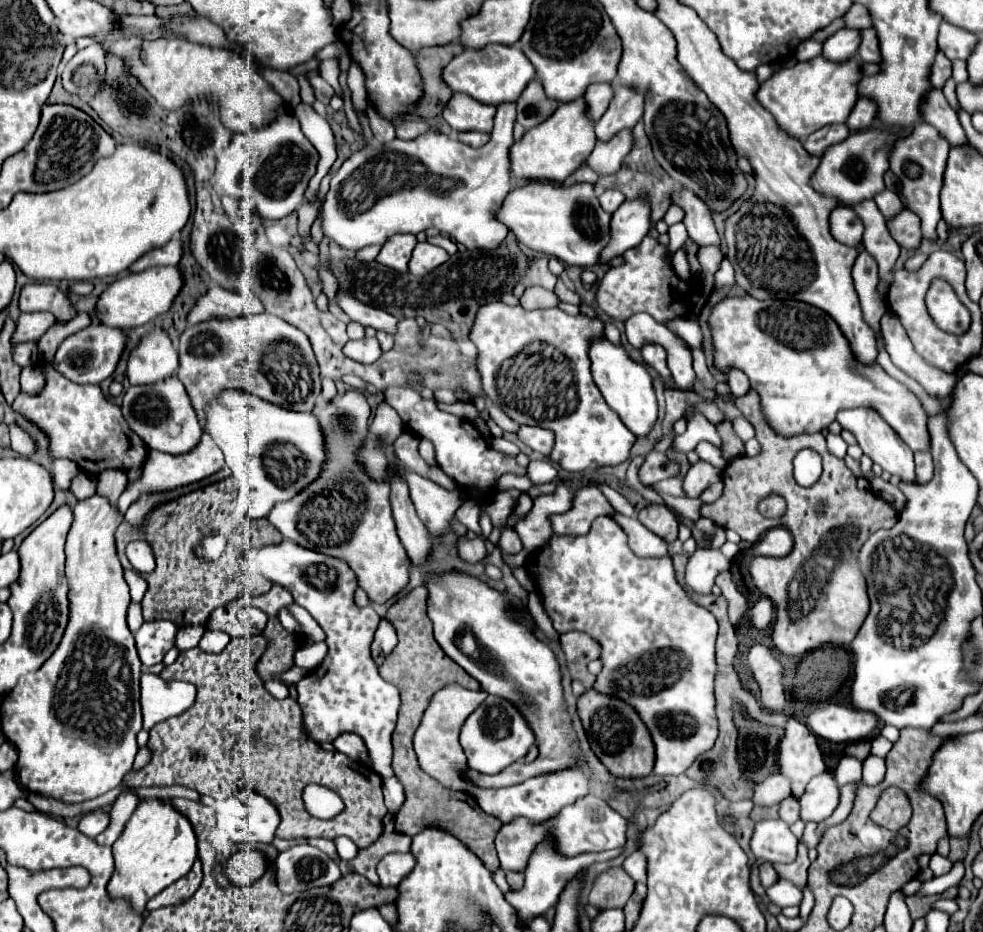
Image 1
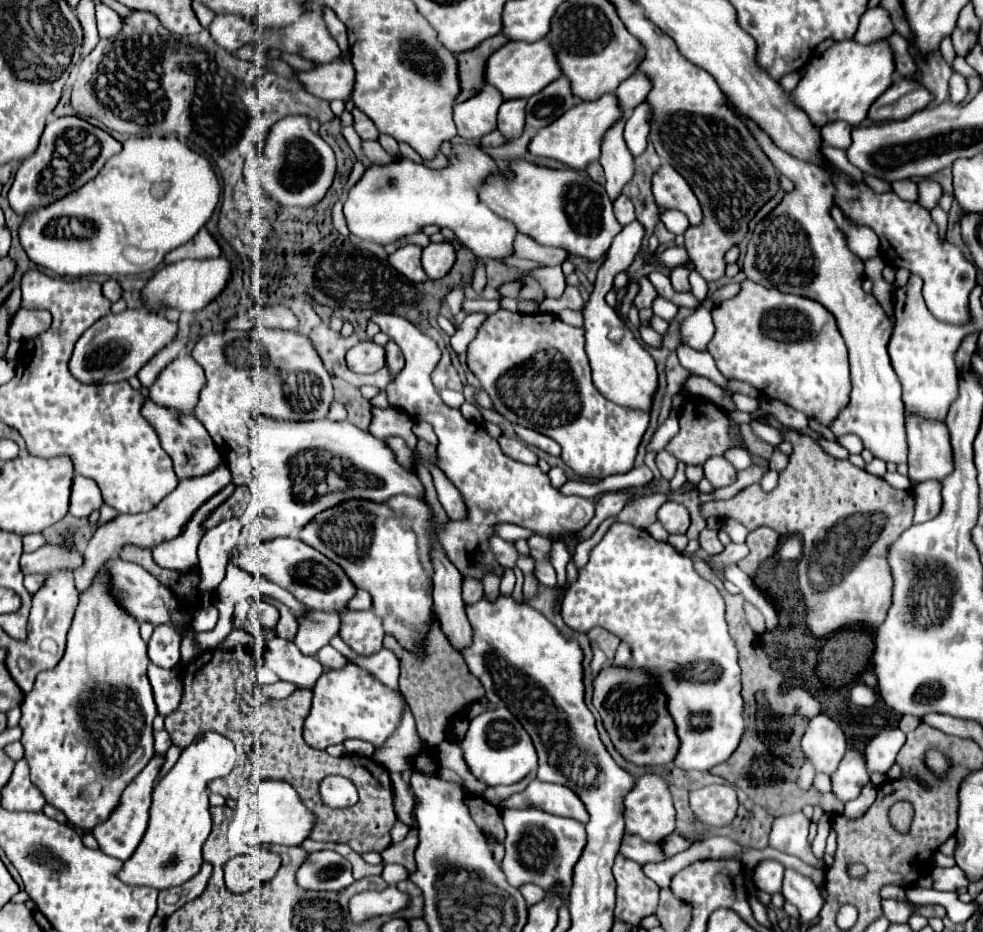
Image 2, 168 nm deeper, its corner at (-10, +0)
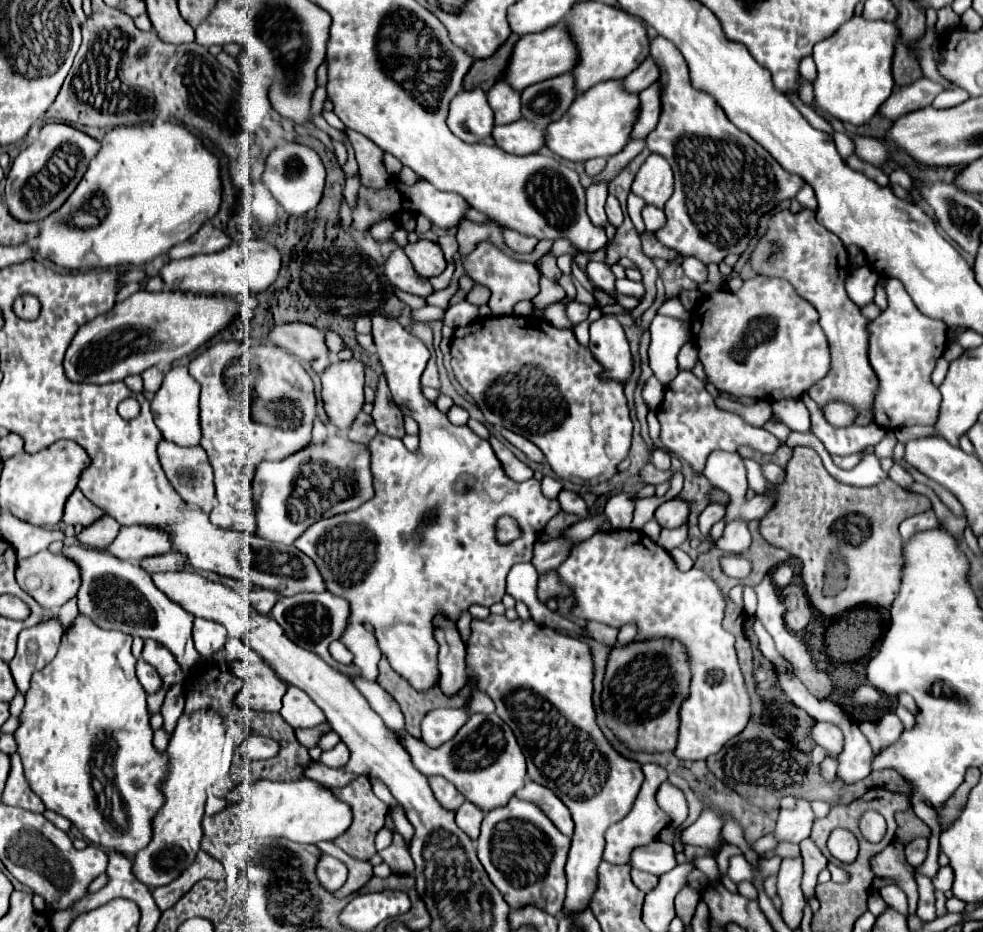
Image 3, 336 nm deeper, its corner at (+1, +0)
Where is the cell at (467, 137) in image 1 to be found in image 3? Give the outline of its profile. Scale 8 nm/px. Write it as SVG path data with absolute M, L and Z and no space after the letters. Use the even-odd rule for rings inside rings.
M516 120L506 126L494 126L492 138L498 148L512 154L532 154L544 146L544 130L528 124L526 120Z

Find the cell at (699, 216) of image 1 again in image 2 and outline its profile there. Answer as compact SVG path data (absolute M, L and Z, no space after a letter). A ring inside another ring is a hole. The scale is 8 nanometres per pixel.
M663 164L655 172L655 178L651 180L651 190L653 190L655 202L659 206L663 206L665 210L675 208L675 210L683 212L689 218L689 224L693 224L693 226L701 222L703 214L701 214L695 194L691 192L691 188L683 180L683 176L679 176L679 172L675 172L675 168L671 168L671 164Z

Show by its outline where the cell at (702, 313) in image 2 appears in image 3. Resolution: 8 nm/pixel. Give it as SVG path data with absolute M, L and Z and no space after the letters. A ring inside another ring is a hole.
M656 314L656 318L650 324L650 338L652 338L648 348L650 368L654 376L666 386L678 374L676 354L686 342L692 340L690 324L680 318Z

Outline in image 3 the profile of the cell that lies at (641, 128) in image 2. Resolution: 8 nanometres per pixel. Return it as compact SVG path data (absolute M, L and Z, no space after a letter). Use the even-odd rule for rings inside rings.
M656 84L642 90L638 94L638 98L640 98L640 108L638 108L636 122L634 122L632 130L630 130L630 140L644 138L648 130L656 128L656 120L658 120L658 114L660 114L660 102L658 102L658 96L656 96Z

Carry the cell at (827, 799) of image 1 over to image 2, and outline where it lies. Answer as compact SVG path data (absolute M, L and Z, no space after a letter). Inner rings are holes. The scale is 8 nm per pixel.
M847 750L837 772L833 774L833 792L841 802L849 802L859 796L861 788L869 782L869 772L863 754L857 750Z

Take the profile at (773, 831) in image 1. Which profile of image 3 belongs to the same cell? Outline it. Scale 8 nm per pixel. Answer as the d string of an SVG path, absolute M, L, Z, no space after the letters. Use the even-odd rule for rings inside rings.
M798 800L794 810L780 810L774 836L778 842L802 842L810 836L814 812L806 800Z

